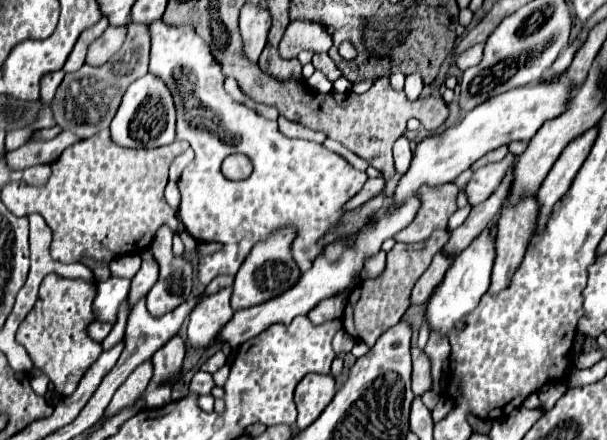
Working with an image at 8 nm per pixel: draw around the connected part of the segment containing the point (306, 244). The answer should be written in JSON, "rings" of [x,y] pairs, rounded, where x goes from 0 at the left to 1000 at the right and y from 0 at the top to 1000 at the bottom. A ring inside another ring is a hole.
{"rings":[[[260,48],[247,57],[247,80],[247,166],[264,170],[283,207],[293,252],[293,316],[310,320],[320,339],[320,361],[293,411],[300,439],[297,498],[323,548],[356,548],[369,557],[362,575],[329,589],[329,643],[343,648],[366,620],[389,625],[412,566],[445,534],[445,525],[474,507],[491,516],[479,561],[481,582],[498,620],[507,616],[517,589],[534,570],[534,557],[524,548],[560,507],[567,466],[596,430],[603,393],[586,389],[534,330],[465,307],[455,275],[389,234],[369,207],[362,143],[316,57],[303,52],[290,61]],[[386,348],[412,357],[418,375],[405,411],[379,411],[362,389],[366,366]]]}

